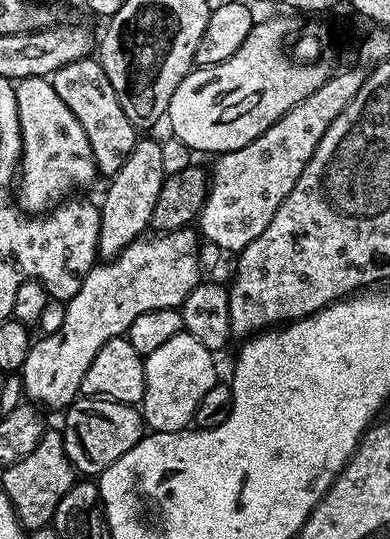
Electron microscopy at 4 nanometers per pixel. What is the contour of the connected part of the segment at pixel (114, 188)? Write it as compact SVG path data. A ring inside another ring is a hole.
M153 139L136 140L121 170L110 178L109 187L99 205L98 256L102 260L111 260L129 243L138 240L144 229L146 232L166 176L162 166L161 143Z

